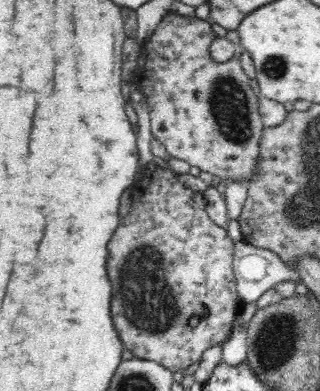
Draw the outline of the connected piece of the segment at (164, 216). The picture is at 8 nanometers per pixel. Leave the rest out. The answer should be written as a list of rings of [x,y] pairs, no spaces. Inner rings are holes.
[[[152,165],[148,167],[143,176],[138,178],[131,189],[132,207],[126,215],[121,216],[119,226],[108,244],[109,258],[106,260],[106,272],[108,272],[107,277],[110,279],[110,284],[113,286],[111,315],[113,315],[113,323],[115,324],[115,329],[117,329],[118,338],[122,340],[125,349],[129,349],[136,359],[157,362],[174,373],[177,370],[184,370],[195,364],[209,348],[221,345],[231,337],[231,324],[238,317],[243,305],[238,296],[236,278],[232,269],[234,242],[229,238],[225,227],[220,227],[210,219],[206,211],[207,201],[204,199],[204,194],[186,187],[179,181],[177,174],[171,169]],[[193,317],[199,319],[199,323],[194,328],[190,326],[190,319]]]

